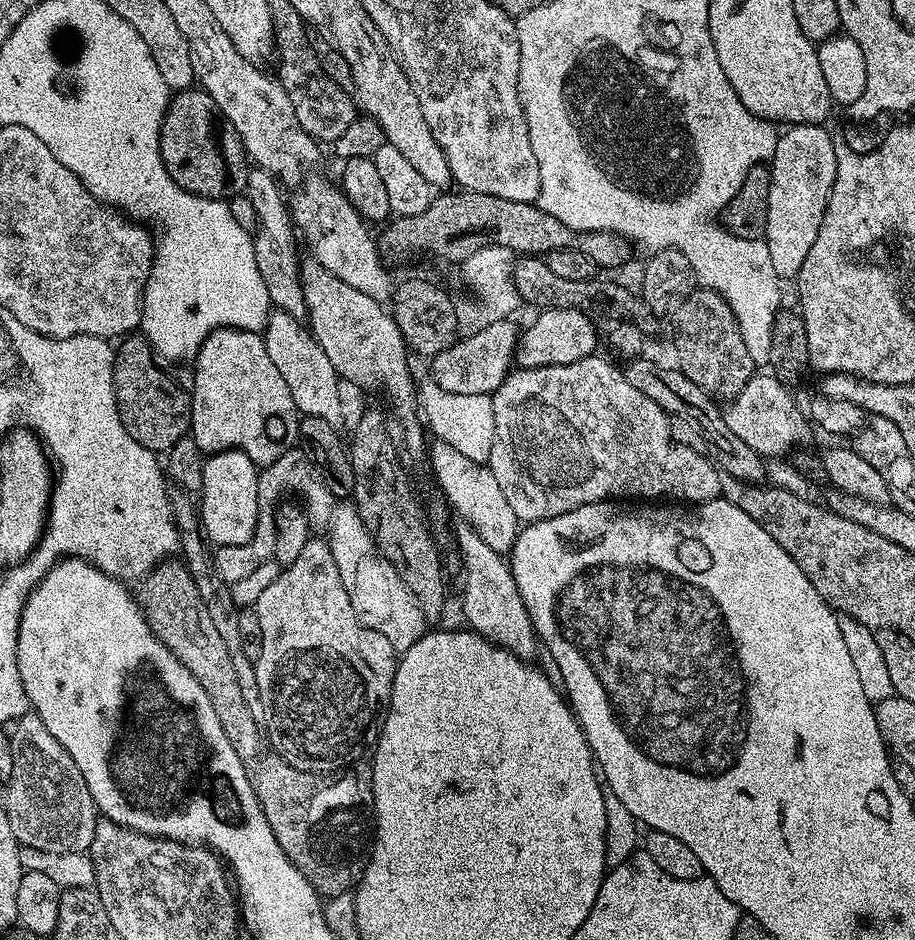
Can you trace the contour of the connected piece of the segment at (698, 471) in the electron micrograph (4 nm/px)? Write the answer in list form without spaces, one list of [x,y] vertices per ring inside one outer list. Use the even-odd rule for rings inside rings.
[[[590,355],[585,360],[575,360],[569,364],[550,364],[541,368],[520,368],[509,371],[504,381],[491,393],[492,409],[494,410],[494,446],[490,446],[490,458],[487,462],[489,471],[498,480],[506,501],[520,522],[545,520],[563,512],[574,510],[583,504],[596,504],[600,500],[613,498],[643,498],[652,502],[657,498],[671,498],[676,502],[691,502],[703,504],[706,500],[714,500],[720,496],[720,477],[715,464],[708,459],[703,451],[691,449],[682,442],[675,441],[671,436],[669,413],[663,412],[654,401],[646,398],[640,390],[634,390],[630,382],[619,371],[616,372],[604,360],[598,360],[597,355]]]

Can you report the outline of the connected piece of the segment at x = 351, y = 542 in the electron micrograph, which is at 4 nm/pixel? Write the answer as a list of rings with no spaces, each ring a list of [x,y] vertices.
[[[341,503],[332,513],[330,545],[338,570],[351,596],[356,619],[366,628],[382,633],[398,650],[411,646],[426,631],[426,621],[414,594],[402,582],[396,567],[376,549],[376,541],[366,530],[351,503]]]

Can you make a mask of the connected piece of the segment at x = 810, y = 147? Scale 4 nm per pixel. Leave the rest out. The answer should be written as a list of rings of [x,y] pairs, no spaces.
[[[823,123],[785,127],[779,133],[770,161],[766,226],[762,239],[770,250],[774,274],[784,282],[795,281],[802,270],[802,262],[806,262],[806,254],[818,236],[818,226],[822,226],[822,214],[826,214],[830,190],[834,186],[834,136],[824,127]]]

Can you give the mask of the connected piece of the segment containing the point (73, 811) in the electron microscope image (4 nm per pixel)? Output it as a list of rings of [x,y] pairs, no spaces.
[[[21,716],[18,727],[24,731],[26,739],[45,740],[48,744],[42,745],[40,752],[33,754],[32,760],[17,759],[14,764],[18,776],[20,772],[20,780],[11,781],[13,784],[8,788],[6,807],[17,841],[38,850],[87,853],[96,836],[98,809],[84,776],[78,766],[68,759],[63,744],[48,742],[52,740],[52,735],[39,716]]]

